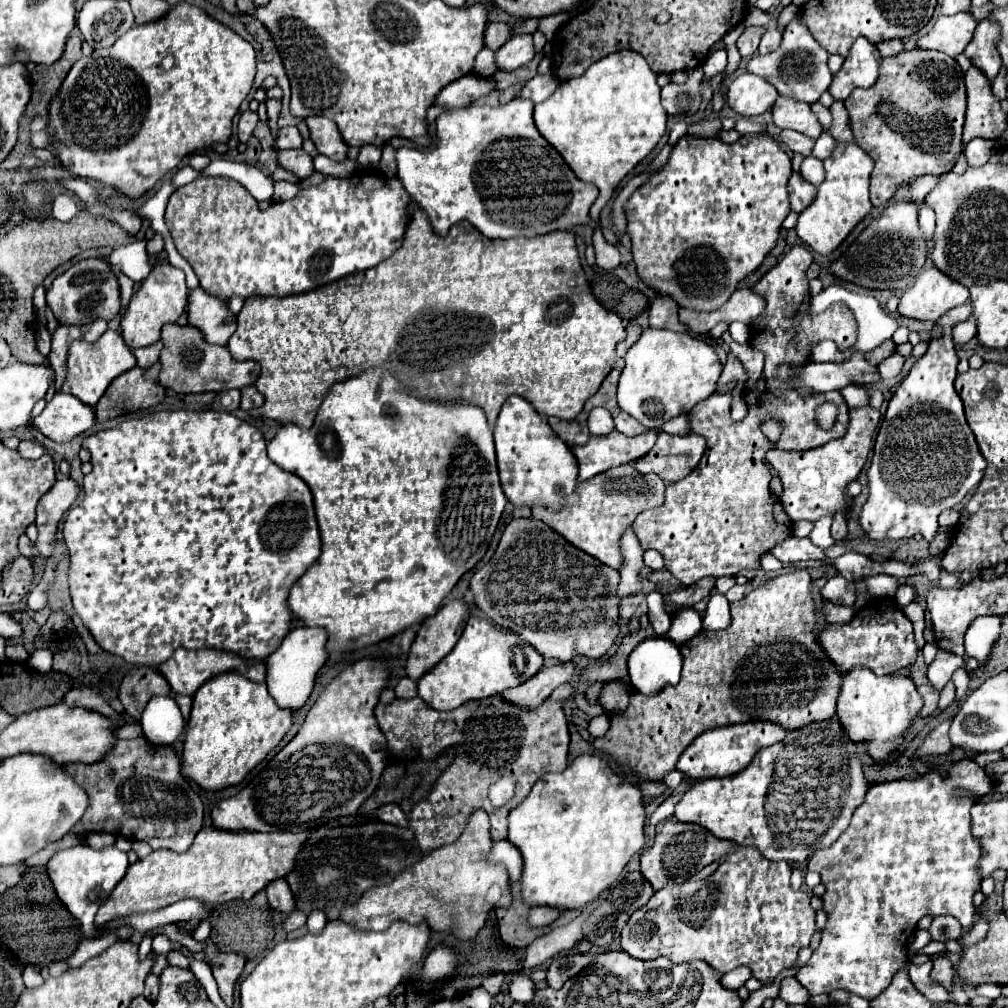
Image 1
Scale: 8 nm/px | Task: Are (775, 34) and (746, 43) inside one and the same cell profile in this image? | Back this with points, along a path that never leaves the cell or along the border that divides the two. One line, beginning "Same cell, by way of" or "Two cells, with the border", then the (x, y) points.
Two cells, with the border (758, 54), (759, 43), (762, 39), (762, 36), (764, 35), (764, 32), (767, 30), (767, 27)

